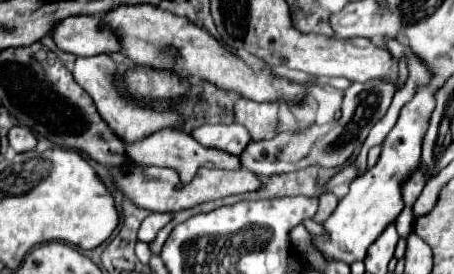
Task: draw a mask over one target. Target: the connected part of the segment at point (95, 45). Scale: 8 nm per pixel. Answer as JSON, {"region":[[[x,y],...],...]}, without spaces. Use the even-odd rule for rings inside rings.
{"region":[[[68,16],[56,22],[50,34],[60,50],[76,56],[116,52],[116,36],[100,24],[98,16]]]}

